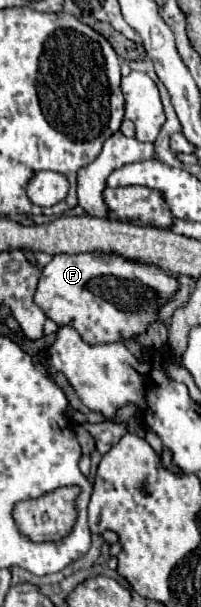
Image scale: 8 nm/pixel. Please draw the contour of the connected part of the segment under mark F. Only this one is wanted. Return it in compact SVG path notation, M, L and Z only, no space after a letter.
M116 253L54 255L40 275L34 303L56 325L70 325L86 343L104 345L144 333L158 319L160 307L172 301L178 287L178 279L162 267L132 261Z

